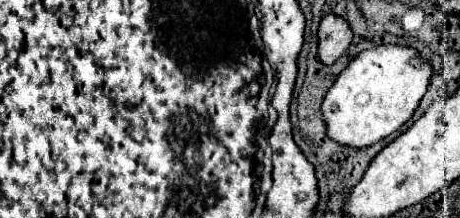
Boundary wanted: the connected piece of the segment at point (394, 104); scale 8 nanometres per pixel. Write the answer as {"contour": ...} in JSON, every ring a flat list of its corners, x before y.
{"contour":[[377,44,359,52,337,76,323,102,327,136,343,146,365,148,399,130,411,120,425,96,433,76,433,66,417,48,399,44]]}

